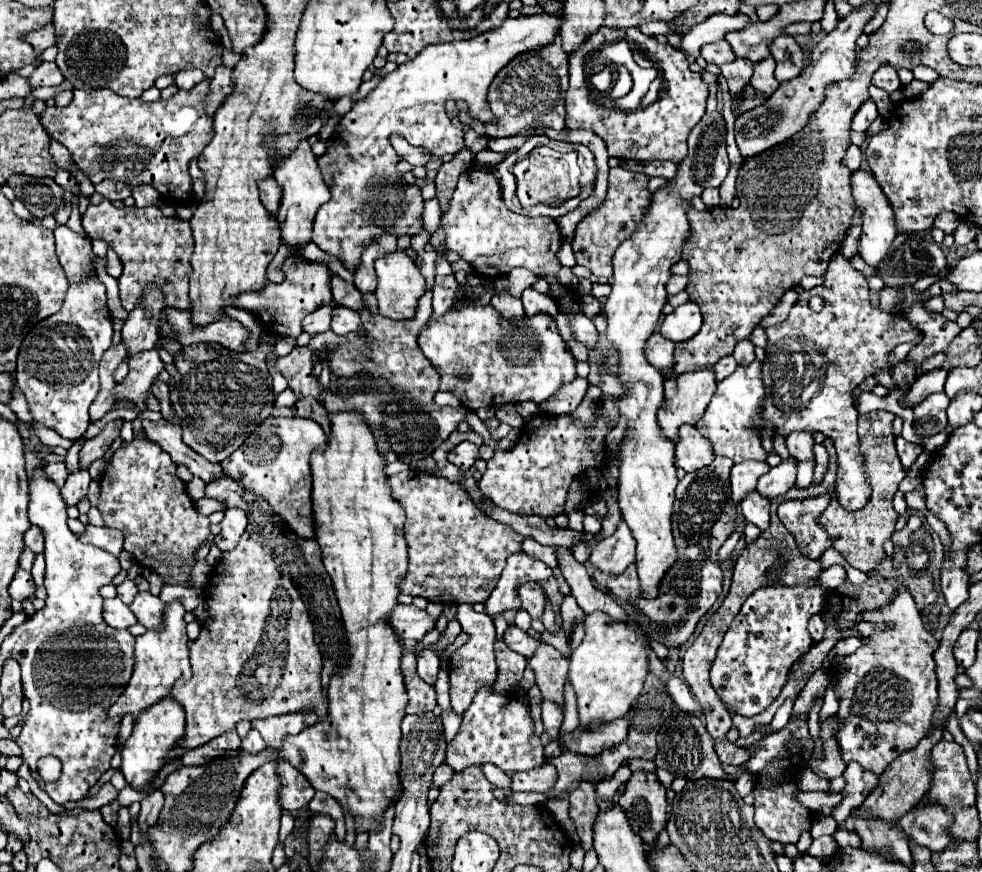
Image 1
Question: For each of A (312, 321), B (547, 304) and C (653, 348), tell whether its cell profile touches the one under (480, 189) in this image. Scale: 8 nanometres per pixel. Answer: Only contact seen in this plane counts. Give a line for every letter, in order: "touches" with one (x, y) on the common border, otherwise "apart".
A: apart
B: touches (554, 299)
C: apart

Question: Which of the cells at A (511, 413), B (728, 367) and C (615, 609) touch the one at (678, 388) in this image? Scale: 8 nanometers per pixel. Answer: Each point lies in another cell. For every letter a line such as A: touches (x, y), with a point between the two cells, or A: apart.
A: apart
B: touches (714, 375)
C: apart

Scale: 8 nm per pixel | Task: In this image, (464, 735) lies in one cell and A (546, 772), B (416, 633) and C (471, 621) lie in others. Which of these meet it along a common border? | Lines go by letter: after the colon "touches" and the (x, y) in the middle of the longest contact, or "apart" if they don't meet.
A: touches (530, 769)
B: apart
C: touches (474, 695)

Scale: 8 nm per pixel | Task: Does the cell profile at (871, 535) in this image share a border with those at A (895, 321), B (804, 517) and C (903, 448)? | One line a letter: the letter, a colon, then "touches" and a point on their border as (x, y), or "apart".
A: touches (864, 472)
B: touches (823, 526)
C: touches (897, 454)

